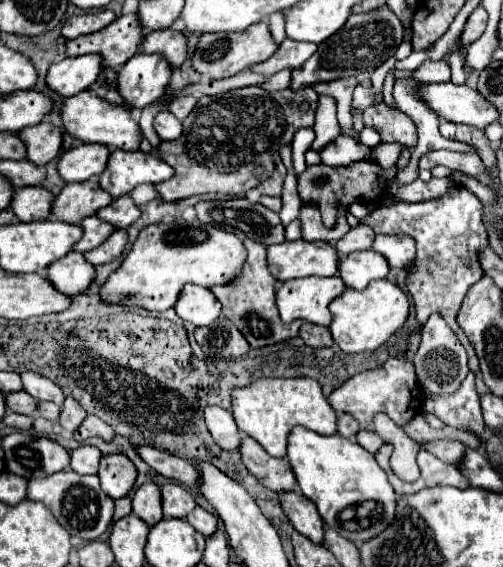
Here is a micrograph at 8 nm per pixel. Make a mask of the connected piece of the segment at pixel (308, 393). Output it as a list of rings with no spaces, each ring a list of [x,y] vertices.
[[[261,378],[245,388],[233,390],[231,402],[231,412],[239,430],[255,438],[267,454],[275,458],[285,458],[289,430],[293,430],[293,426],[303,426],[327,436],[337,432],[337,416],[323,396],[321,386],[311,378]]]

